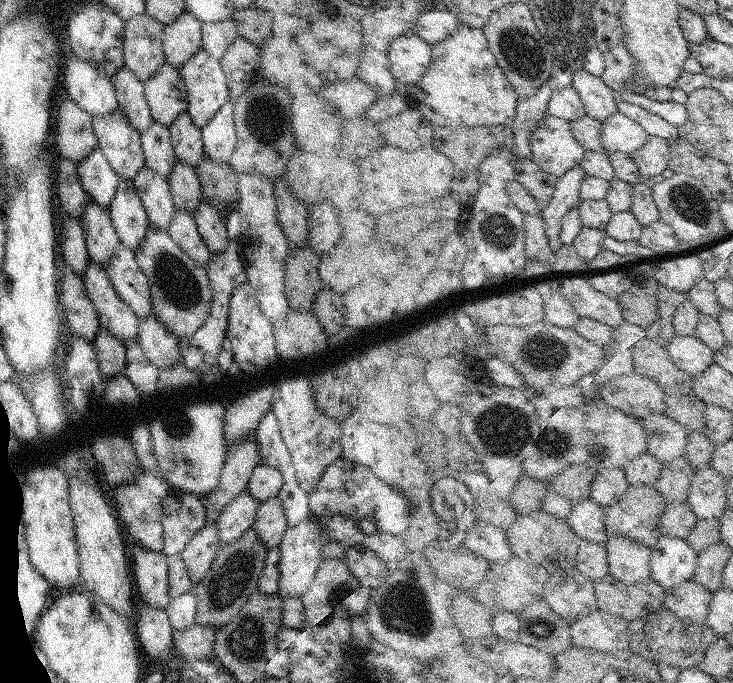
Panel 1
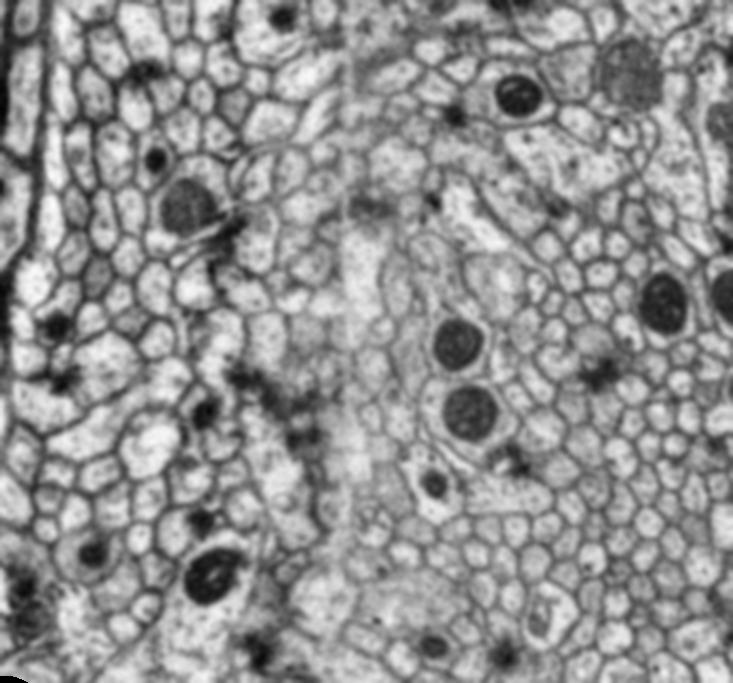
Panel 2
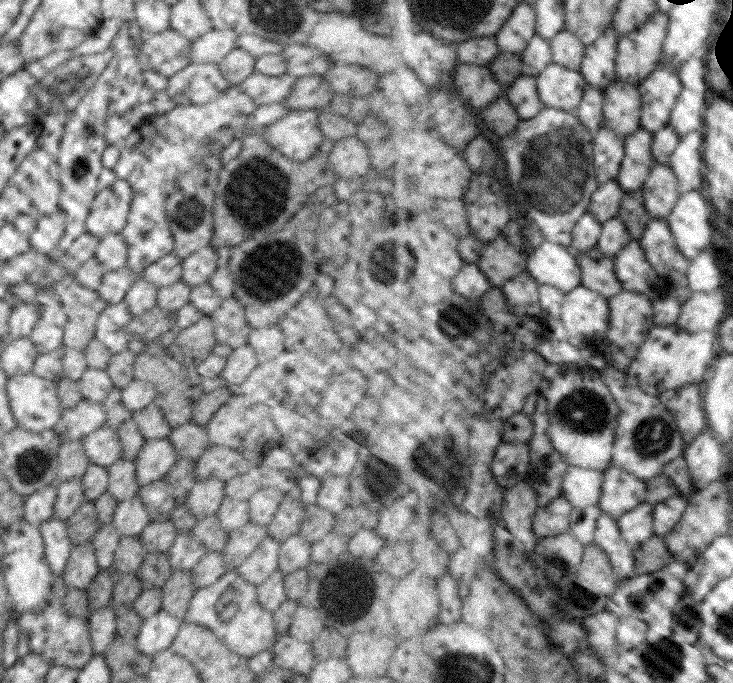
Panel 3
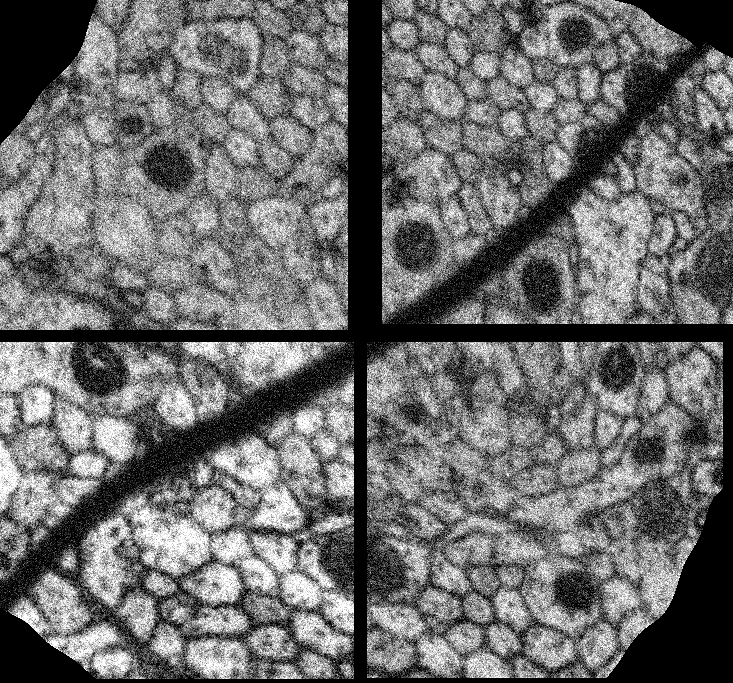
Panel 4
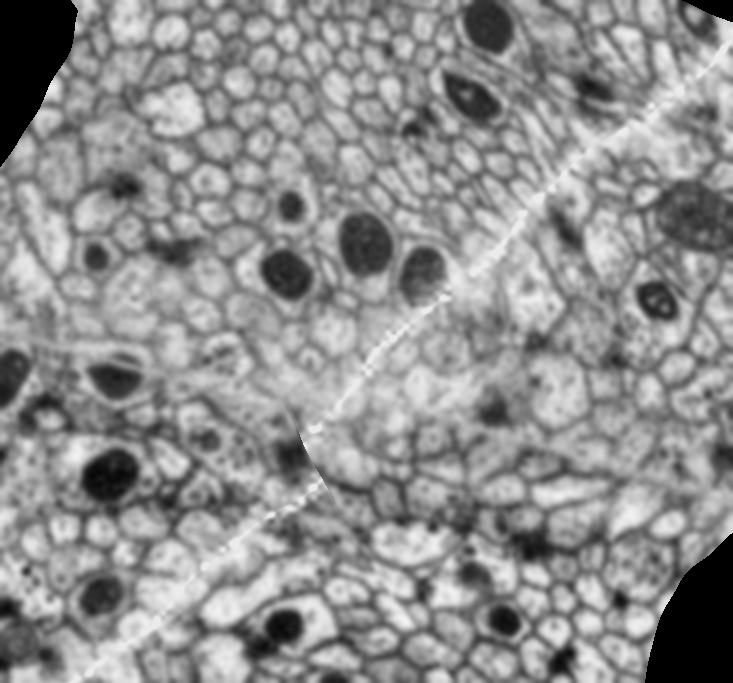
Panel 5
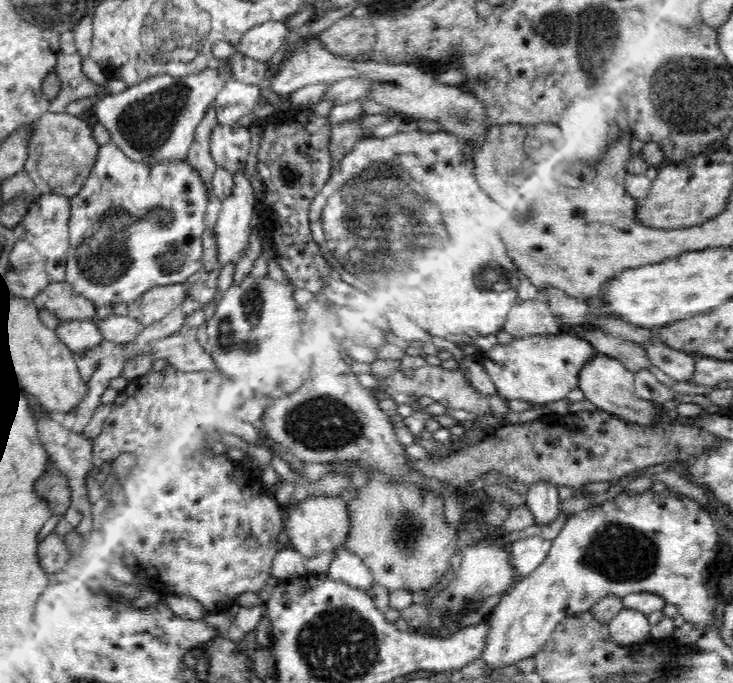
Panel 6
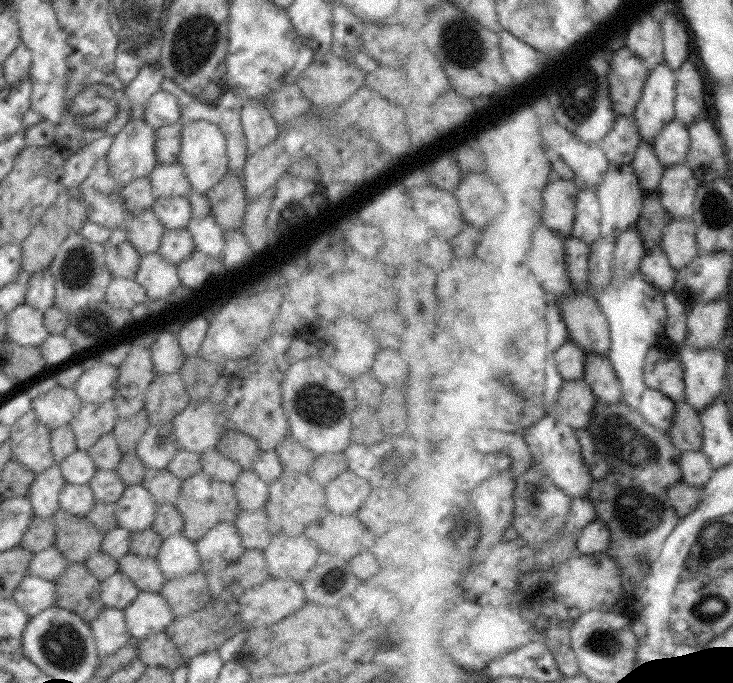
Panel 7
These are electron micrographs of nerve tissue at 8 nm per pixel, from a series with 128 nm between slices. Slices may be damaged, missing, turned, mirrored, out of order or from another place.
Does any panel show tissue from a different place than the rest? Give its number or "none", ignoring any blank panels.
6

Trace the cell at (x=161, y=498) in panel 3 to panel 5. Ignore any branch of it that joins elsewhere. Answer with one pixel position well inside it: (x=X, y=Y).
(x=286, y=68)

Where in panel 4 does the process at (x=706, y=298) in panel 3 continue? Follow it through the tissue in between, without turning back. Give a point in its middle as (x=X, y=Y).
(x=135, y=613)

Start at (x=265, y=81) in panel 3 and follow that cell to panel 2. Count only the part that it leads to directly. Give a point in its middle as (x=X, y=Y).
(x=432, y=88)

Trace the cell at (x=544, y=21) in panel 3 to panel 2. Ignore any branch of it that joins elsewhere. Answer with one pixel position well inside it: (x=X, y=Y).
(x=186, y=55)

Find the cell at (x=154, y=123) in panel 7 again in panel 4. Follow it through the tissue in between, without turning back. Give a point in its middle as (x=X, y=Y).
(x=653, y=290)

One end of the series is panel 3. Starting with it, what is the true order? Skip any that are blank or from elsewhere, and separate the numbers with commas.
3, 4, 2, 5, 1, 7

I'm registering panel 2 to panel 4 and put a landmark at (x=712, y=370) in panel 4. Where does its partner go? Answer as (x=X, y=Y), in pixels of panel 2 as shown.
(x=579, y=23)

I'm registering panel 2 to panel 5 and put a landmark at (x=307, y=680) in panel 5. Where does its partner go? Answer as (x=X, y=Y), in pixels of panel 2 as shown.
(x=56, y=346)

